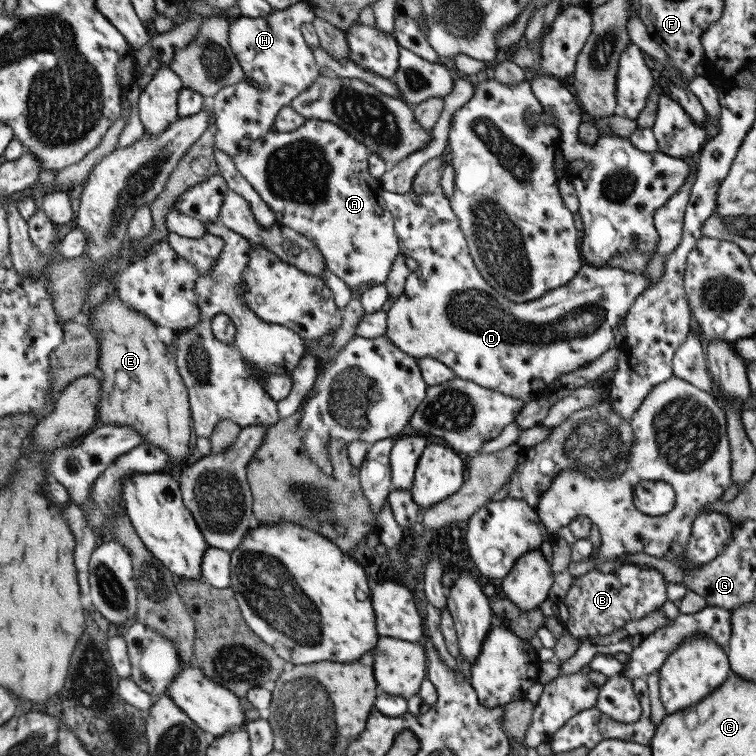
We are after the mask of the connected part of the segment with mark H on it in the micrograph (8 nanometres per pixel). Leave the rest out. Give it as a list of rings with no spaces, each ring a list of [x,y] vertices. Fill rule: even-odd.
[[[301,2],[285,10],[276,9],[266,18],[240,16],[230,24],[230,49],[238,59],[244,78],[222,88],[211,98],[217,130],[213,144],[230,158],[238,156],[254,140],[272,131],[278,111],[308,90],[321,75],[316,59],[300,32],[300,26],[312,23],[314,16],[309,5]]]

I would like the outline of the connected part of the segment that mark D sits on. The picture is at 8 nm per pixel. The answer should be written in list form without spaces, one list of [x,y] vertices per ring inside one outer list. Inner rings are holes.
[[[381,190],[381,197],[385,208],[388,209],[393,216],[394,230],[398,237],[399,249],[405,256],[410,256],[418,262],[419,267],[416,271],[412,271],[404,286],[404,293],[398,296],[398,299],[392,304],[392,308],[387,312],[387,329],[385,332],[387,340],[389,340],[396,348],[402,350],[406,354],[413,356],[414,358],[436,358],[442,364],[449,366],[456,377],[463,378],[487,389],[497,390],[499,393],[505,394],[509,397],[516,397],[519,399],[534,398],[536,396],[542,396],[547,394],[549,386],[563,374],[575,371],[579,366],[584,366],[586,363],[590,364],[593,360],[596,360],[602,353],[605,353],[608,349],[615,345],[614,335],[620,326],[620,322],[627,315],[628,309],[631,304],[636,300],[639,294],[642,294],[644,290],[652,288],[646,271],[642,272],[628,272],[621,268],[602,267],[598,268],[592,265],[583,264],[582,268],[574,275],[573,280],[570,280],[568,284],[563,285],[560,288],[556,288],[546,292],[540,298],[533,299],[527,303],[515,303],[508,300],[505,296],[495,292],[487,283],[485,278],[482,278],[480,271],[474,264],[473,258],[468,250],[468,245],[459,227],[457,216],[452,210],[449,198],[442,194],[416,194],[413,190],[410,190],[406,194],[396,194],[394,191]]]

